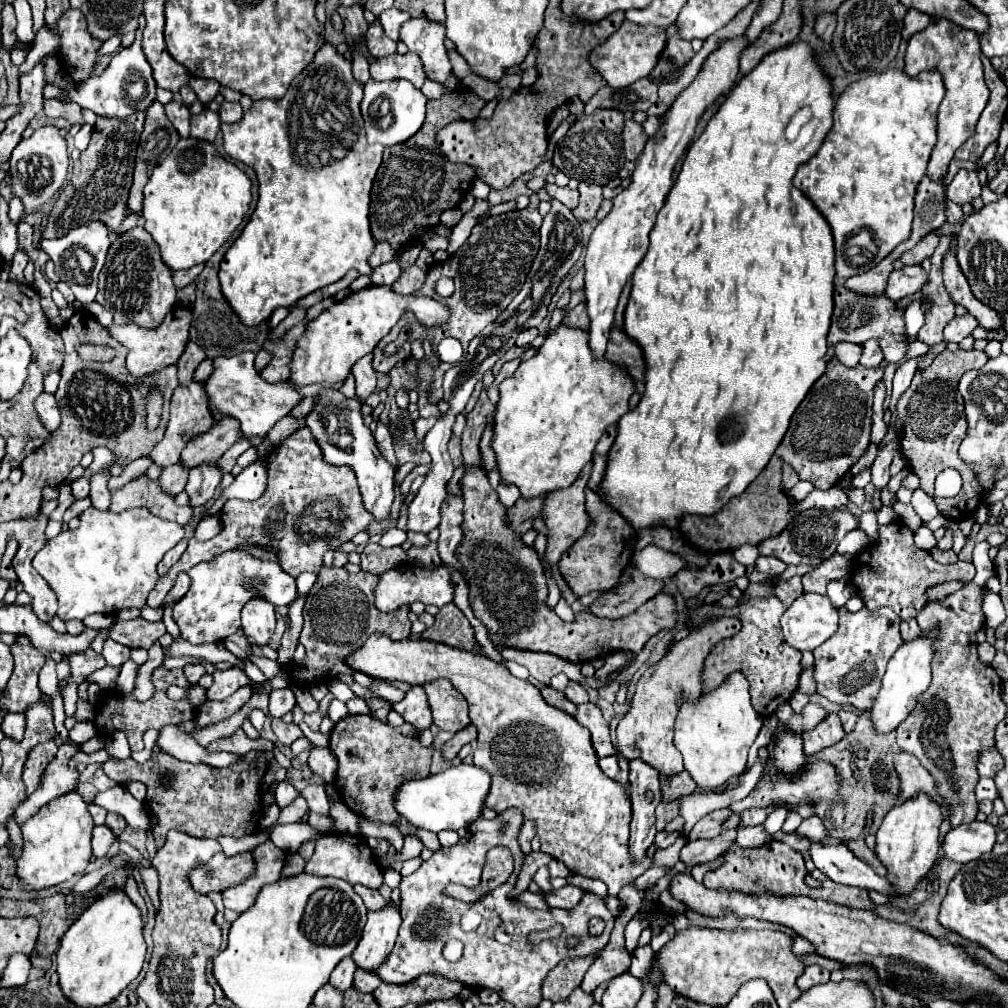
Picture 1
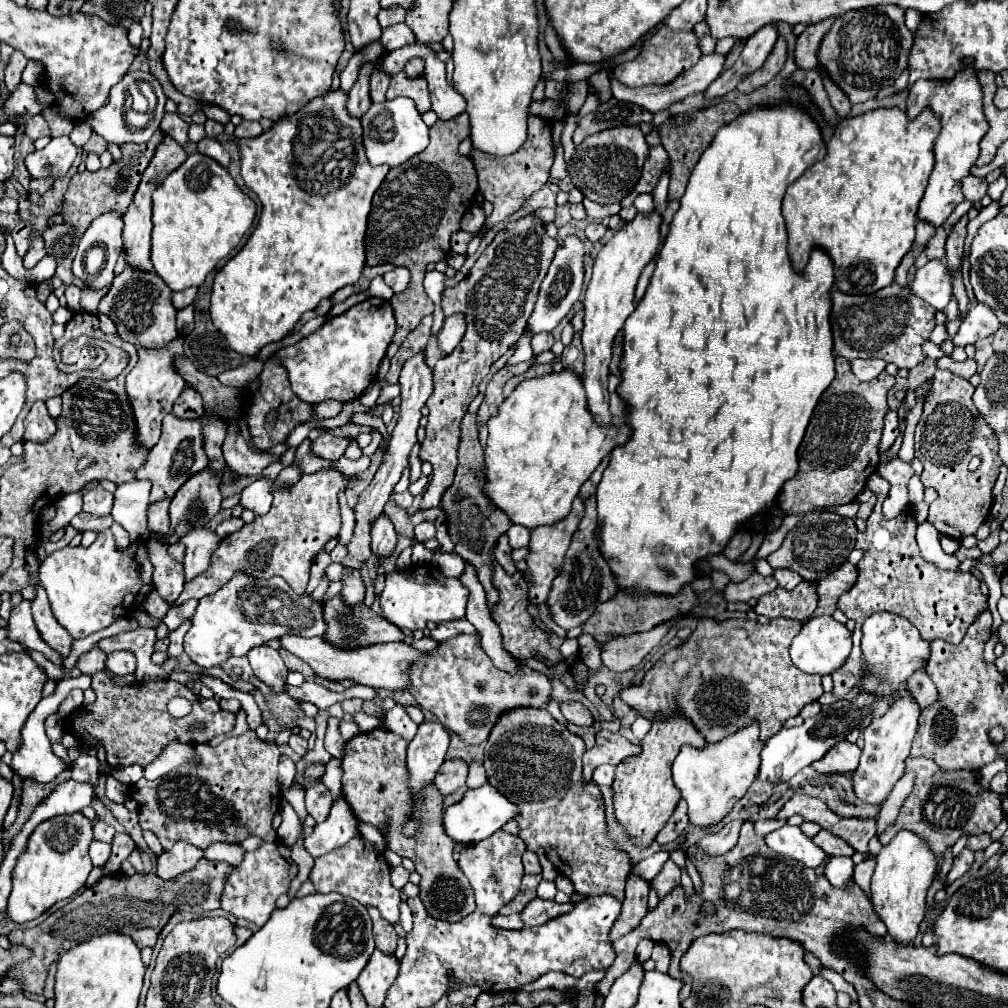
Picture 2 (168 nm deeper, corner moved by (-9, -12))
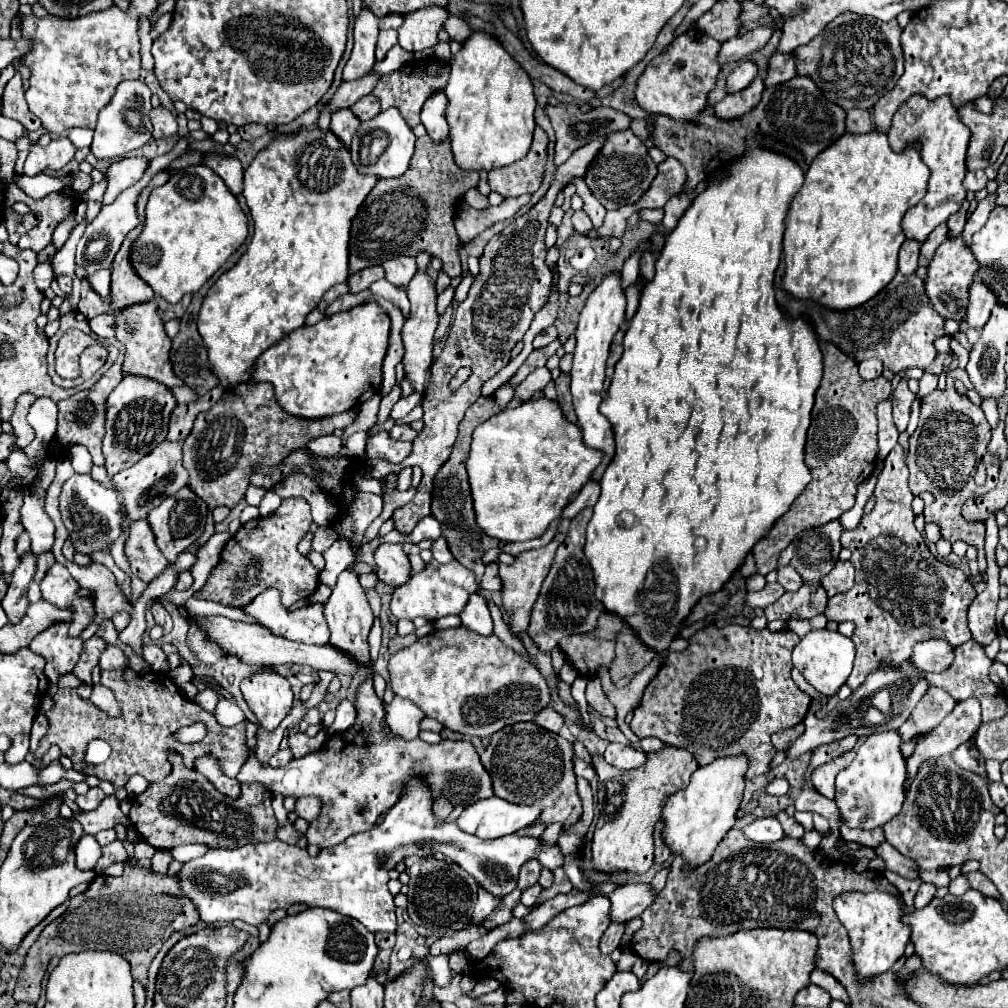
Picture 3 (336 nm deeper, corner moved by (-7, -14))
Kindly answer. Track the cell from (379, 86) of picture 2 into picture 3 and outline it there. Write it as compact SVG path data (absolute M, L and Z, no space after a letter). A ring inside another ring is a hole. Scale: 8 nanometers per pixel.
M368 94L362 100L358 100L358 104L354 104L354 108L350 108L350 110L354 112L354 116L360 118L360 122L366 122L366 120L374 118L380 112L380 104L378 104L376 96Z

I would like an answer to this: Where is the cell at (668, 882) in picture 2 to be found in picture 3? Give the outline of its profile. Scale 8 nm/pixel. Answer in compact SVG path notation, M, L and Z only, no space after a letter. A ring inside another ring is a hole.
M628 884L616 888L608 898L612 902L612 922L630 922L640 916L656 896L646 884Z

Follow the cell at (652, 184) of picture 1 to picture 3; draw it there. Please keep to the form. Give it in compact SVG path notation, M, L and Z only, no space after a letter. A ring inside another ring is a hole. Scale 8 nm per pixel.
M608 274L606 280L600 282L600 286L588 296L586 306L580 314L580 322L576 328L576 352L572 360L570 370L570 394L572 394L572 406L578 416L578 426L582 430L582 440L588 448L600 450L602 464L592 472L592 480L600 482L606 466L610 464L614 456L614 434L610 422L598 412L598 406L602 402L602 388L604 388L604 370L608 360L608 350L614 334L620 330L620 326L626 322L624 318L626 310L626 296L620 288L620 276Z

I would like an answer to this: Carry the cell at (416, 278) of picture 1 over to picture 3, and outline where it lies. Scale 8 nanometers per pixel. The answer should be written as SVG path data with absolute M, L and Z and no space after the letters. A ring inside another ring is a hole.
M428 136L418 138L410 170L394 180L378 180L354 216L350 230L350 274L400 254L416 256L420 250L426 250L442 260L444 274L450 278L460 276L460 240L454 230L454 214L466 190L476 188L476 184L478 172L462 172L454 164L450 140L434 144Z

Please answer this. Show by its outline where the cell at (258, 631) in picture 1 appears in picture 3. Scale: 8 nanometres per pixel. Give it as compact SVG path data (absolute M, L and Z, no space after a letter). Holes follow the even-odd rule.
M270 668L250 674L240 684L242 696L254 712L260 728L274 730L292 708L292 690L288 680L272 672Z

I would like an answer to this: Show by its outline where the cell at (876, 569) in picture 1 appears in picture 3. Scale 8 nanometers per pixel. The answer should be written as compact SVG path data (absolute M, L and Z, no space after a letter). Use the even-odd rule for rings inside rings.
M896 444L886 456L884 468L874 488L874 496L876 506L872 508L872 512L864 514L854 530L842 532L842 548L848 548L852 552L850 562L856 568L856 584L848 592L832 596L824 610L824 616L829 621L854 624L852 642L856 646L856 660L854 670L846 682L852 690L856 690L866 680L868 672L880 666L882 660L890 660L894 664L902 664L904 660L908 660L912 656L914 644L922 640L944 638L950 644L960 646L972 638L968 630L968 608L976 598L976 590L962 570L940 562L926 548L924 536L914 528L914 512L910 508L914 496L908 490L908 468L904 464L904 448L900 444Z

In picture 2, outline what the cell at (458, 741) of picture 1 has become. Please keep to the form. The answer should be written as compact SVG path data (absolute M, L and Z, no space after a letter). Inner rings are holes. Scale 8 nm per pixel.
M462 758L444 760L444 764L440 766L440 770L436 774L436 786L438 786L440 794L450 794L450 792L458 790L460 786L464 786L466 774L468 774L468 762L464 762Z

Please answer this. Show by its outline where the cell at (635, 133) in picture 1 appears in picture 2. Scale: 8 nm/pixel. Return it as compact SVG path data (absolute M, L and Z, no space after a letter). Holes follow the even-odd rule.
M650 146L650 154L644 162L644 170L642 170L642 176L638 180L638 184L634 186L634 190L622 200L622 206L630 206L634 202L634 198L642 192L652 192L660 174L664 172L664 168L668 166L668 154L662 146Z

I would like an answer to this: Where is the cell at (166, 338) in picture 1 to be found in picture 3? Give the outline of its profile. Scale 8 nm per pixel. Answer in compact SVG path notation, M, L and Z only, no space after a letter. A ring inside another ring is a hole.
M124 376L124 380L106 400L106 432L102 438L102 452L108 476L134 466L166 438L168 420L174 406L176 398L168 386L142 376Z

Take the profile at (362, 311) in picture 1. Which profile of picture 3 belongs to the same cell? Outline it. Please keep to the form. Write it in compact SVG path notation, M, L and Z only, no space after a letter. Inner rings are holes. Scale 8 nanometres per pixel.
M376 302L354 306L346 312L326 316L314 326L290 332L286 340L270 346L256 362L252 378L270 382L278 406L302 420L320 420L346 412L378 394L382 384L382 362L388 348L390 318Z

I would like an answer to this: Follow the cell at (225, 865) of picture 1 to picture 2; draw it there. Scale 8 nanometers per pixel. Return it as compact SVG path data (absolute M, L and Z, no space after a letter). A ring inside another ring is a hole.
M202 858L192 870L180 874L176 880L162 882L152 874L136 874L126 876L122 872L104 876L96 886L86 888L80 896L68 902L64 908L50 914L42 924L34 928L18 928L8 934L12 944L24 944L34 950L34 956L22 964L18 964L8 976L22 978L24 990L32 994L42 994L50 964L58 962L58 958L74 948L76 944L100 936L104 932L124 932L134 938L134 942L144 946L154 946L158 932L164 928L168 918L180 908L184 912L212 912L220 908L220 894L224 892L224 882L228 880L228 870L232 870L226 862L212 862Z

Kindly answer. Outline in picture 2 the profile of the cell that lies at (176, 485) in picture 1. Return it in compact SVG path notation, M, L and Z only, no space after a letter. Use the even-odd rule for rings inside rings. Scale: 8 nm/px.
M162 498L160 502L154 502L148 510L148 526L156 530L158 536L166 536L166 532L170 530L168 506L170 506L170 498Z

